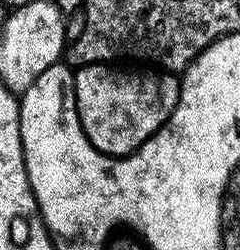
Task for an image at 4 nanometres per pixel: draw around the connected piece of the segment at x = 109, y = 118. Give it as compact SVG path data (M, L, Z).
M88 63L86 67L76 68L73 76L73 92L75 93L75 101L77 102L77 116L81 122L81 128L83 133L87 137L87 141L91 141L91 145L96 151L102 151L105 155L111 155L114 157L124 157L131 154L133 151L139 150L139 148L148 141L152 135L161 128L161 124L165 123L170 117L171 113L175 109L175 105L179 101L179 93L181 92L181 80L176 74L173 73L161 73L158 74L158 79L152 75L154 72L149 69L141 69L145 71L128 71L128 66L125 65L110 65L107 63Z

